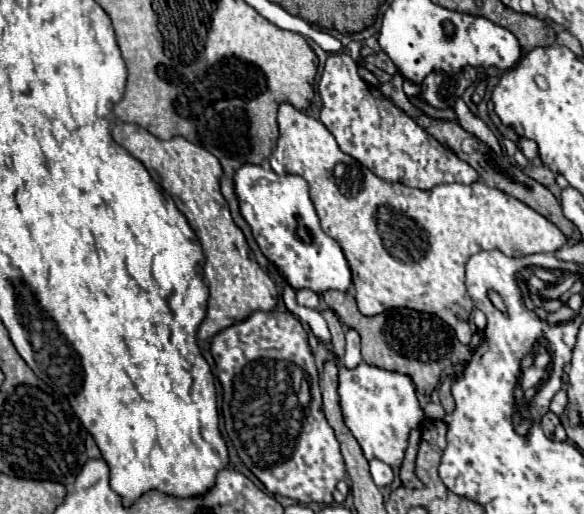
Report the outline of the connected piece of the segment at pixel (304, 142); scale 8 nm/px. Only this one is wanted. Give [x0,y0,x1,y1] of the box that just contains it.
[270,104,566,344]

